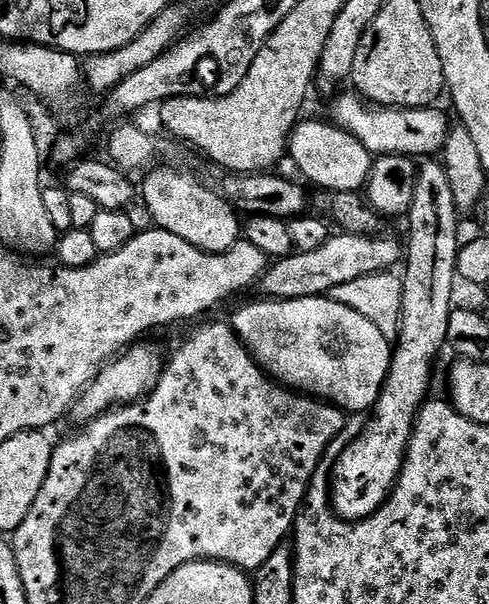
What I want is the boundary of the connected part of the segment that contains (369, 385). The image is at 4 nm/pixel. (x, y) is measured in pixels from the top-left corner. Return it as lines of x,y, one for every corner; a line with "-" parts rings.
328,295
298,300
266,299
261,303
265,304
235,313
233,320
231,319
231,327
241,343
249,349
250,356
272,379
290,390
335,404
349,414
365,414
372,409
389,374
394,345
370,319
363,318
355,310
331,300

